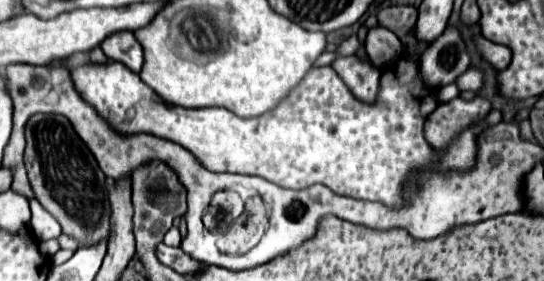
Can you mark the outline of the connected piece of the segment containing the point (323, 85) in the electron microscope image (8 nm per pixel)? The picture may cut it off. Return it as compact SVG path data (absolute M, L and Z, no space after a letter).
M416 41L416 51L408 53L406 57L398 59L394 65L382 69L380 77L380 91L374 103L364 103L348 89L348 85L340 79L334 67L314 67L308 75L300 81L298 87L272 111L244 119L228 109L184 109L178 105L170 105L162 101L142 79L130 71L126 65L112 61L106 65L82 65L70 69L72 81L80 95L96 107L96 111L112 123L118 133L154 133L156 137L164 137L174 141L194 153L200 163L216 173L242 173L242 175L258 175L266 181L272 181L286 189L306 189L314 183L322 183L330 187L334 193L364 199L364 201L380 201L390 209L402 209L410 203L406 197L406 189L410 185L410 177L416 173L430 173L430 175L446 175L446 173L466 173L476 167L478 159L478 143L476 137L502 121L498 109L492 109L482 121L466 127L460 131L446 149L434 149L430 143L424 141L424 121L426 117L438 107L438 91L430 89L420 71L420 55L428 47L426 41Z

